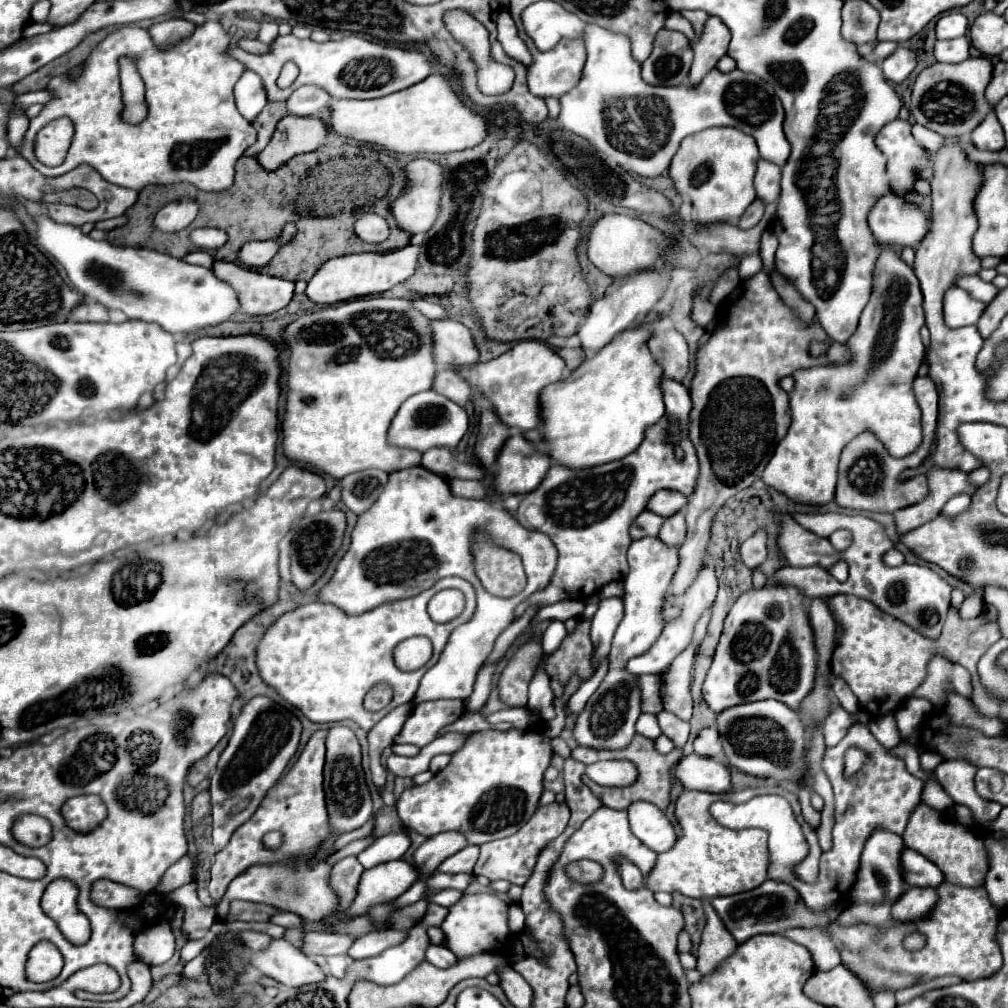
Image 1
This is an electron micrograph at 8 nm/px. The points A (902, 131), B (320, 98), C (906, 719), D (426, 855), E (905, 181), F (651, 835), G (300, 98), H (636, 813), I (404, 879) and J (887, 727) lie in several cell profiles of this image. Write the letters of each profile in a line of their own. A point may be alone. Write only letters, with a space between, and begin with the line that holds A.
A E
B G
C
D
F H
I
J

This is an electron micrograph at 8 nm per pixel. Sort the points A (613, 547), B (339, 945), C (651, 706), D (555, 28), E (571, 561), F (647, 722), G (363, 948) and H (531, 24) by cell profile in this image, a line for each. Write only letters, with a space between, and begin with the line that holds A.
A E
B
C
D H
F
G

